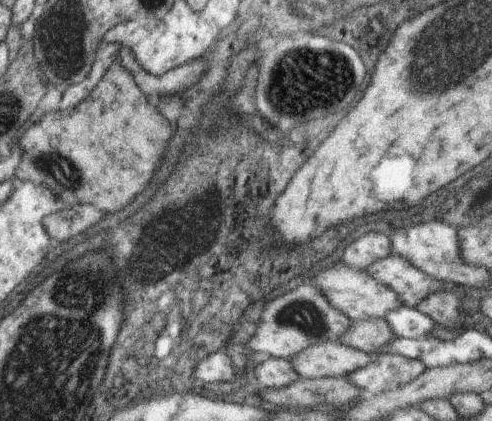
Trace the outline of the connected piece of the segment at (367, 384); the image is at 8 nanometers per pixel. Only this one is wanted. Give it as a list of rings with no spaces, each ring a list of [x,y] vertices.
[[[388,353],[379,355],[368,366],[358,369],[346,379],[352,381],[363,393],[377,395],[408,384],[425,369],[419,360]]]

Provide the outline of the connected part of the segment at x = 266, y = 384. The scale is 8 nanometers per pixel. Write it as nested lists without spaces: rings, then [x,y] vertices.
[[[265,357],[255,373],[262,389],[281,389],[300,377],[291,361],[276,357]]]

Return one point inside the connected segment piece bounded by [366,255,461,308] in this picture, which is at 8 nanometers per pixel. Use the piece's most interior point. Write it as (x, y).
(398, 273)

